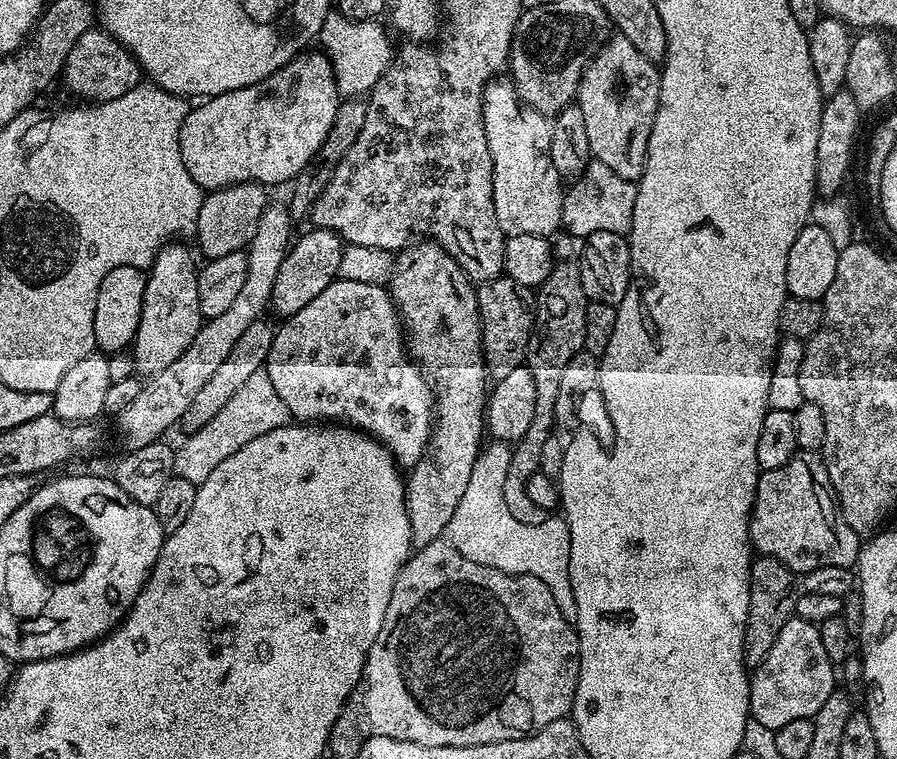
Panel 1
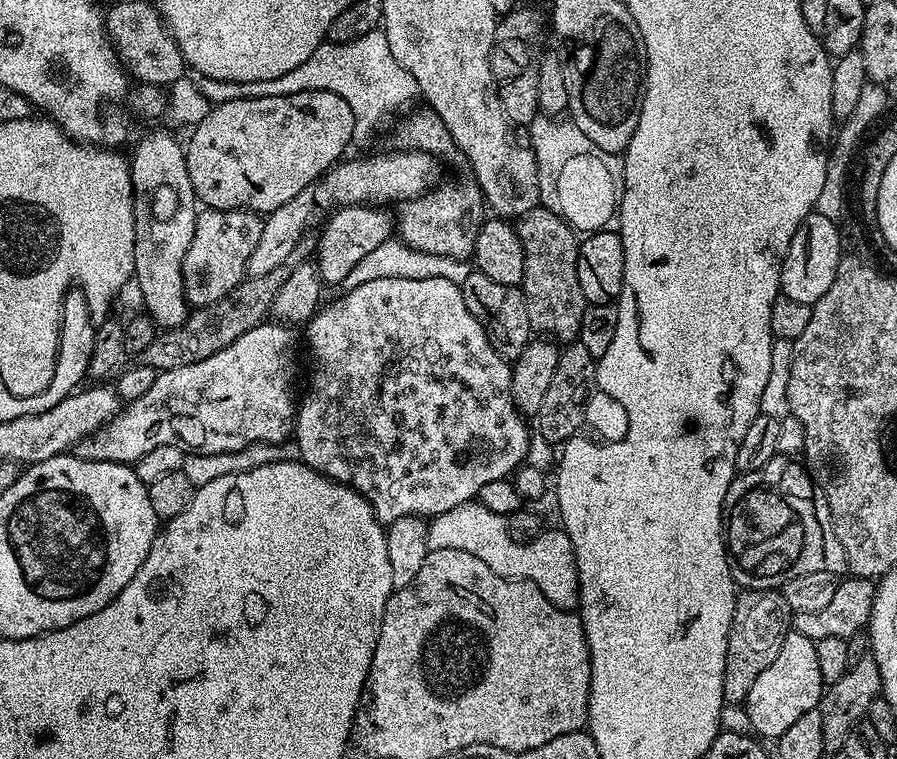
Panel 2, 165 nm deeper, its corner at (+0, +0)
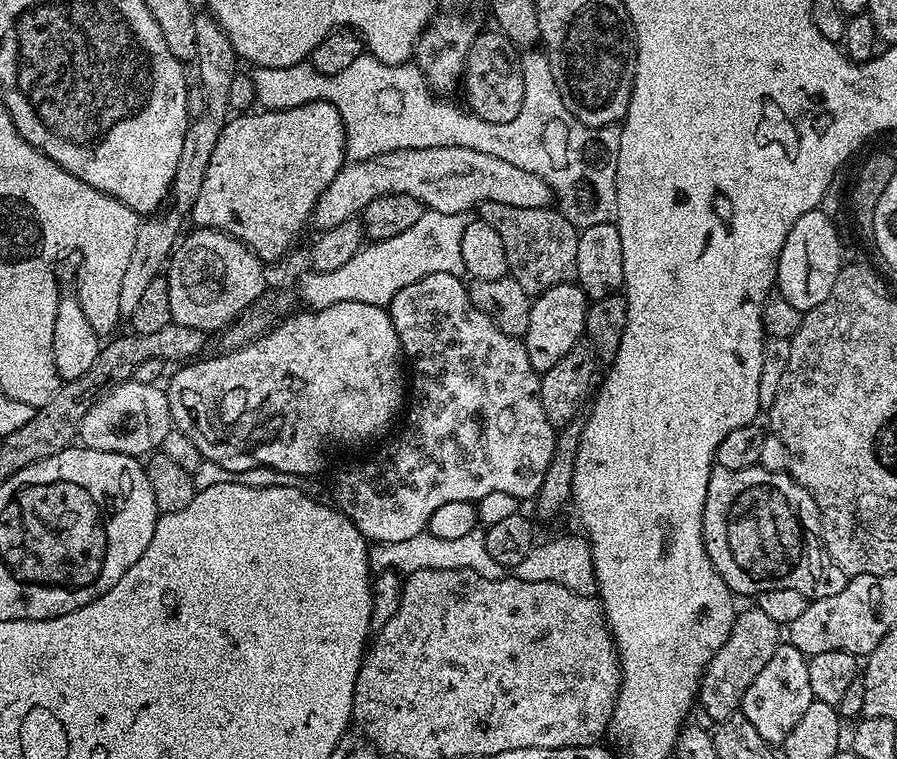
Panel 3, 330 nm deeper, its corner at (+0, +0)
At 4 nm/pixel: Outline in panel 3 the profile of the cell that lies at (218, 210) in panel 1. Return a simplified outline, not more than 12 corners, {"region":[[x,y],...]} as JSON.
{"region":[[198,227],[166,265],[172,322],[219,333],[265,295],[266,264]]}

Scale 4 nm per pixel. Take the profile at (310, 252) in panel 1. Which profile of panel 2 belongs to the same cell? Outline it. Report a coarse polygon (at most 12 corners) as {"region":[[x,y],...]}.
{"region":[[347,204],[323,221],[314,263],[325,285],[393,239],[393,213]]}

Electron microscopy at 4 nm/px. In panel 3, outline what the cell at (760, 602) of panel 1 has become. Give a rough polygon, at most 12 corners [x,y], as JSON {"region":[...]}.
{"region":[[762,610],[737,611],[700,675],[712,721],[741,711],[782,628]]}

